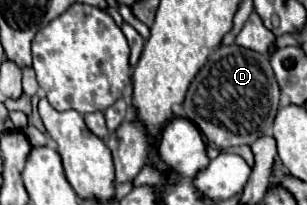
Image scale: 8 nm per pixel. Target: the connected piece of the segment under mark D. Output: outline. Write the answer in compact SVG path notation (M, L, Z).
M220 45L210 55L188 87L184 99L186 117L220 149L234 145L250 145L258 137L272 131L280 107L280 89L276 85L266 55L238 47Z

